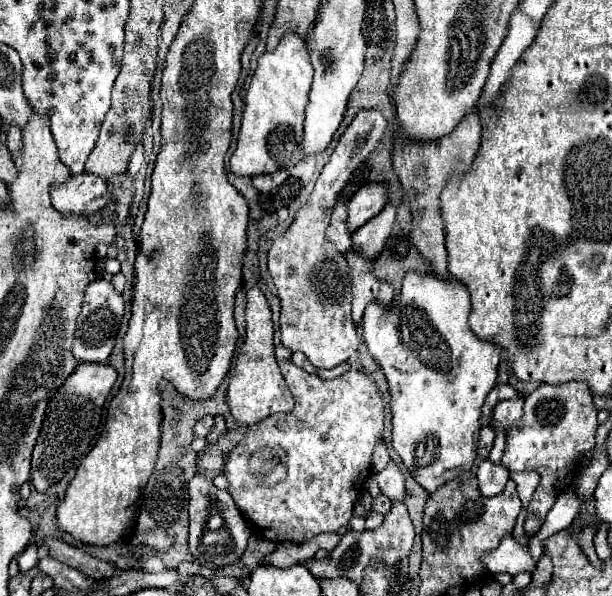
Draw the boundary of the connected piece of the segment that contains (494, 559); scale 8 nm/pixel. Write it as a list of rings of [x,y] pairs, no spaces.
[[[506,535],[496,551],[484,555],[484,567],[488,567],[492,575],[508,573],[514,577],[522,571],[532,575],[536,569],[536,559],[530,555],[528,545],[522,545],[514,535]]]

